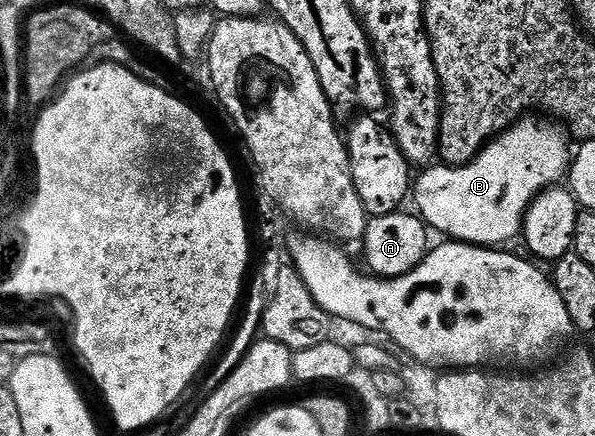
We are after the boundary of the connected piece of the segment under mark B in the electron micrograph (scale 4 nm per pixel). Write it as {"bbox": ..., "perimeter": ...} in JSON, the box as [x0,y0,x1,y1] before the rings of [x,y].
{"bbox":[411,116,571,248],"perimeter":[[[522,116],[505,130],[498,134],[492,142],[488,142],[479,153],[467,164],[450,166],[448,164],[429,164],[416,175],[411,186],[411,202],[414,202],[416,213],[430,231],[445,234],[446,239],[454,242],[468,242],[470,246],[486,248],[501,248],[513,237],[522,233],[525,224],[525,214],[529,205],[541,195],[544,190],[556,187],[557,182],[566,177],[571,165],[570,135],[564,125],[553,120],[540,122],[537,116]]]}

